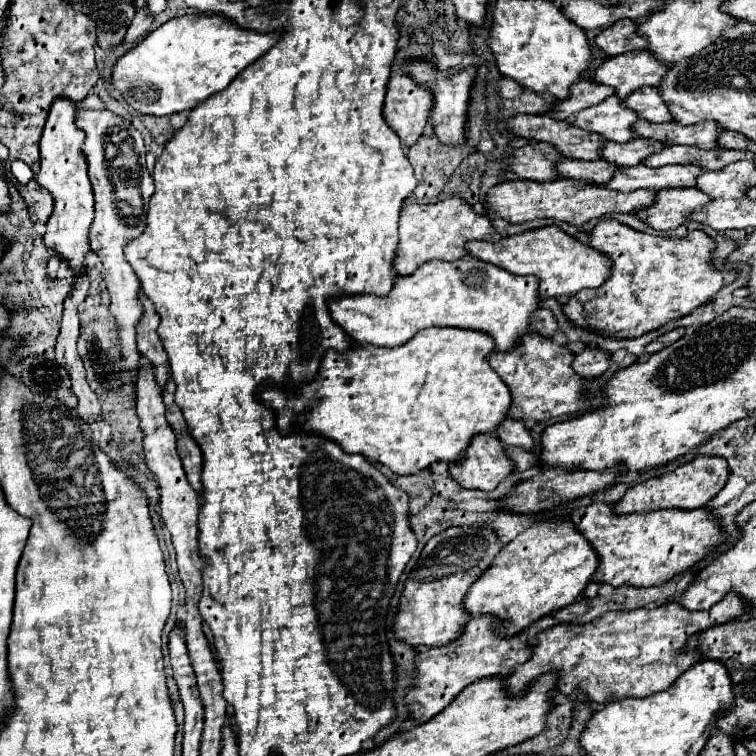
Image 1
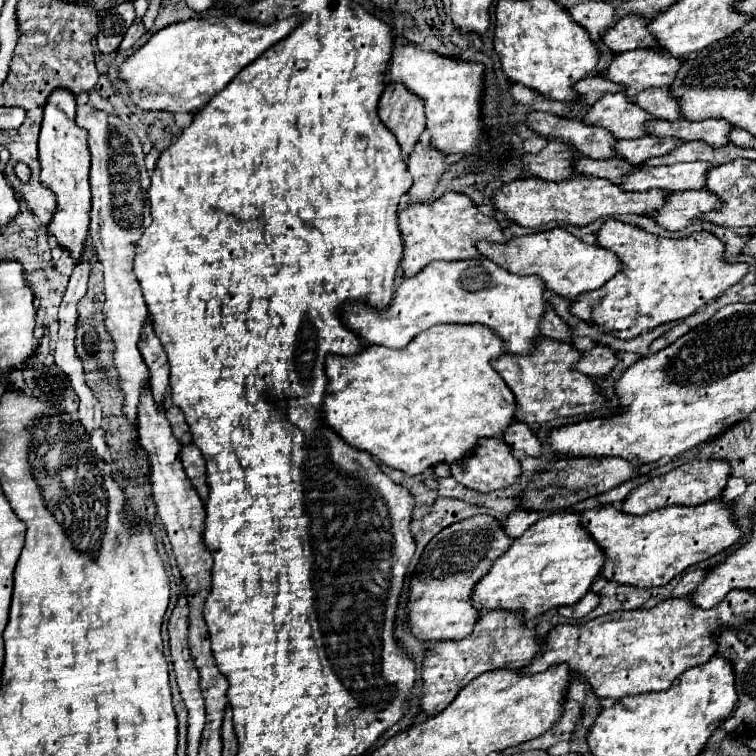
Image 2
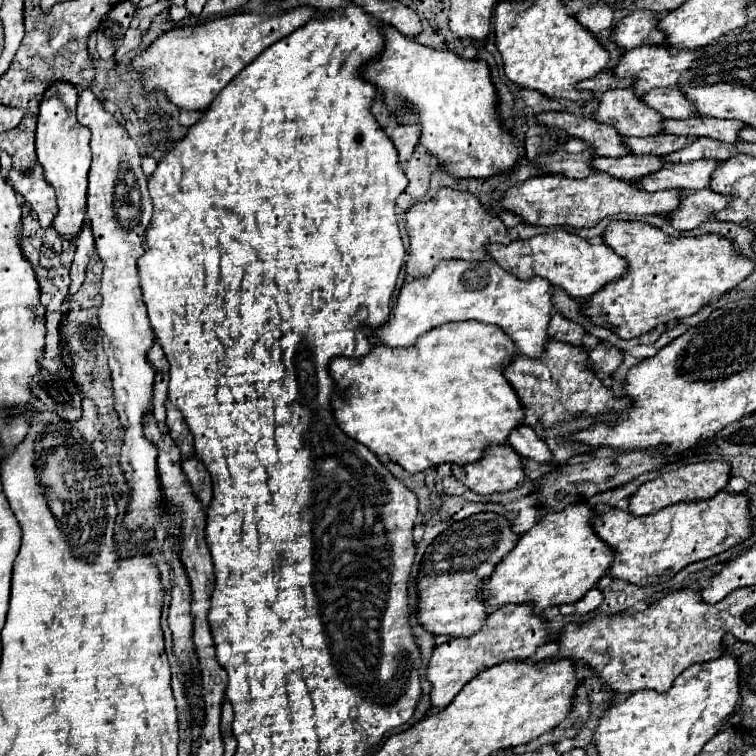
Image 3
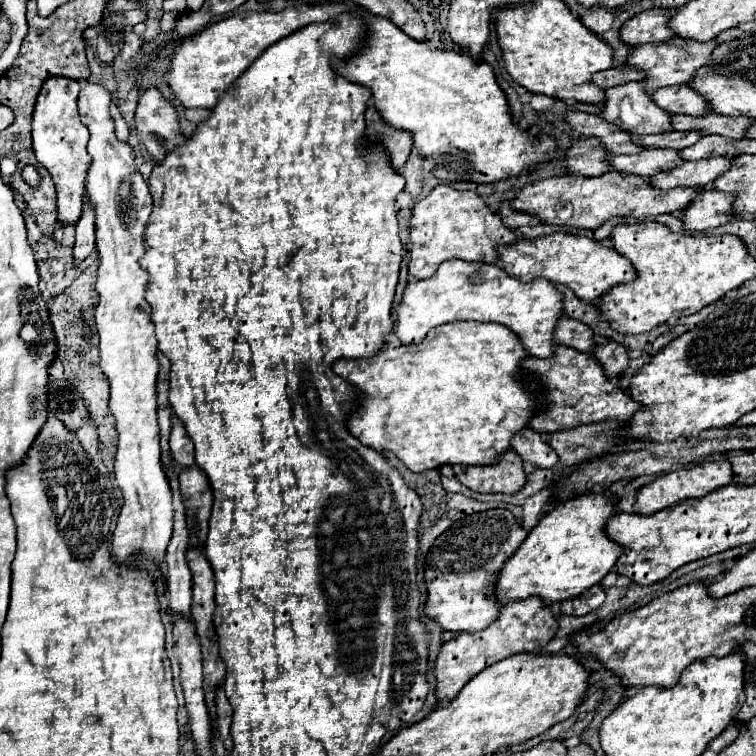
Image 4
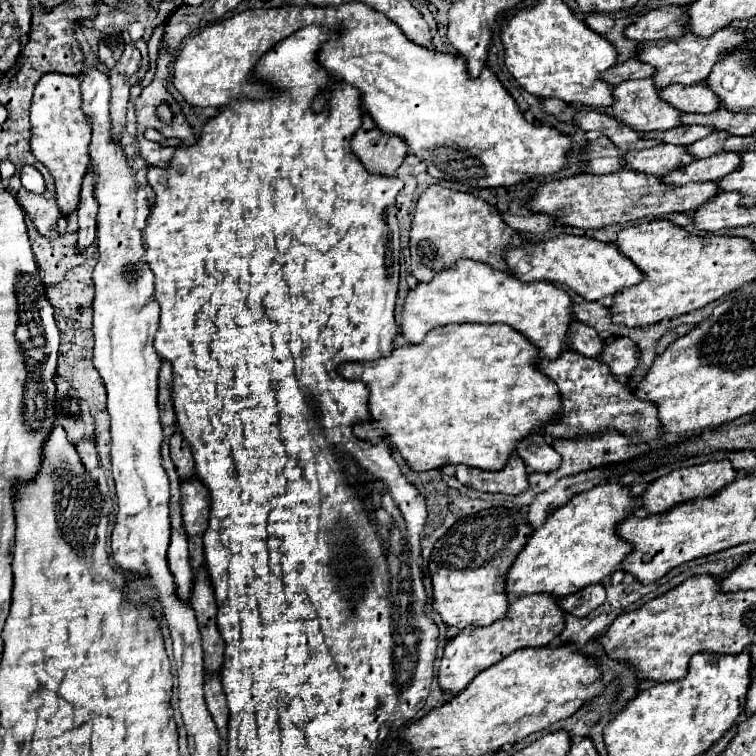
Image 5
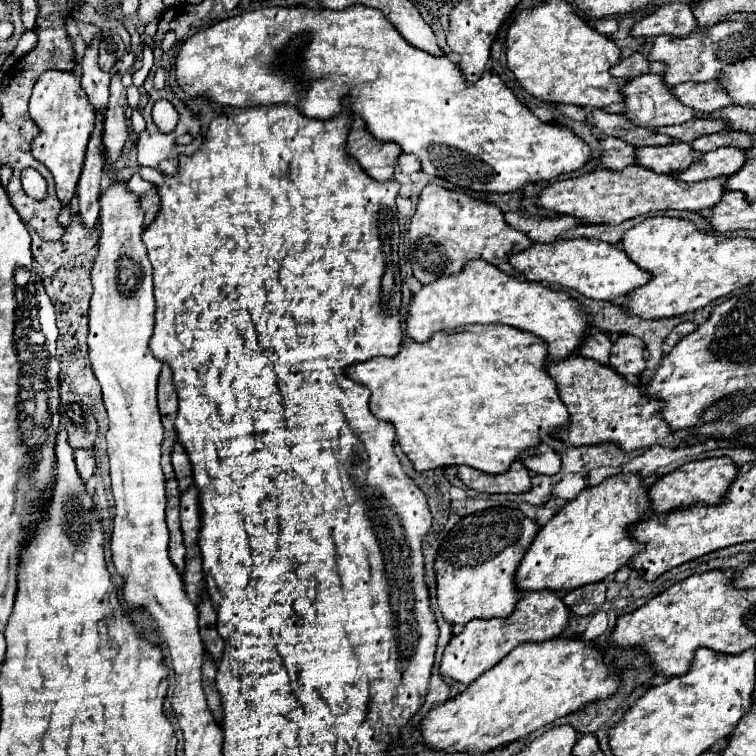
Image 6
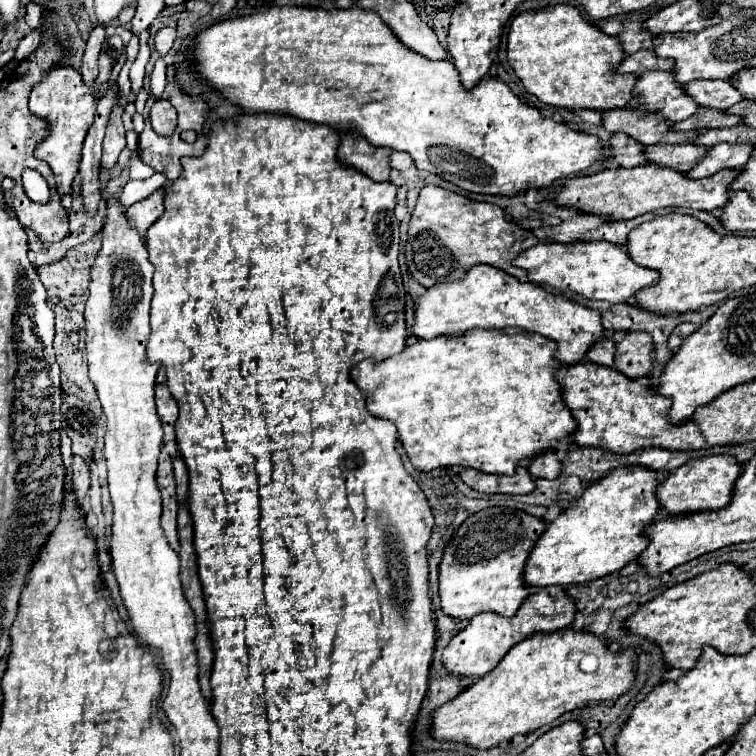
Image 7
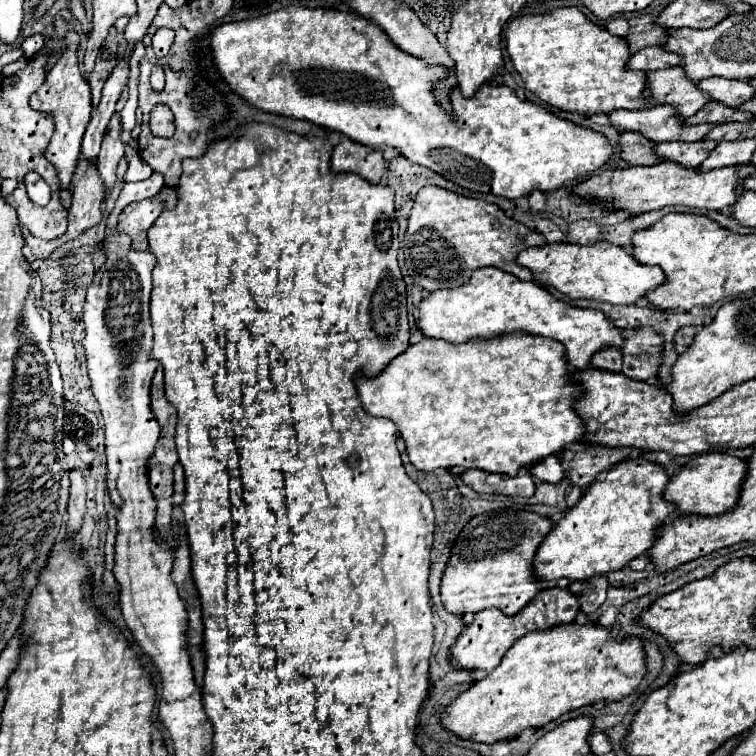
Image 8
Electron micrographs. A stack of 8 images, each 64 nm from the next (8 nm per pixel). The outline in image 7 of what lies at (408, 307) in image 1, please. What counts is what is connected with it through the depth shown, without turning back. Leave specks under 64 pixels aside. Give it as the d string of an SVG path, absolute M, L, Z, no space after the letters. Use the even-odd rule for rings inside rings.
M472 266L462 280L434 284L414 302L414 324L410 332L416 338L430 340L436 336L464 334L472 328L506 328L518 326L538 332L556 342L556 360L576 364L586 358L588 348L604 334L600 314L560 294L552 294L534 282L518 282L510 274L488 266Z

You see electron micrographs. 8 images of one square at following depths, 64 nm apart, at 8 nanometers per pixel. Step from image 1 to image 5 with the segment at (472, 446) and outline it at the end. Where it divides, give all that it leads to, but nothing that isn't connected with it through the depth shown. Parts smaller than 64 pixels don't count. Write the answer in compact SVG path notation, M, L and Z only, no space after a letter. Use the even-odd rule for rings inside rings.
M512 454L506 466L498 472L488 472L480 468L456 466L456 478L478 492L500 492L500 494L520 494L528 488L528 474L520 456Z

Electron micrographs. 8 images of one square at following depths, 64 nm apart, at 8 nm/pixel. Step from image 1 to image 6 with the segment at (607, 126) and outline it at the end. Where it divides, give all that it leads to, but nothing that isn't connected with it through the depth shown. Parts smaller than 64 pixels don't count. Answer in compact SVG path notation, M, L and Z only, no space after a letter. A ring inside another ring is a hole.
M644 74L640 78L632 78L624 84L622 88L624 96L624 116L634 124L634 126L644 126L644 128L660 128L660 126L672 126L672 124L684 124L690 120L696 112L690 108L684 108L672 92L666 88L666 84L660 80L658 74Z

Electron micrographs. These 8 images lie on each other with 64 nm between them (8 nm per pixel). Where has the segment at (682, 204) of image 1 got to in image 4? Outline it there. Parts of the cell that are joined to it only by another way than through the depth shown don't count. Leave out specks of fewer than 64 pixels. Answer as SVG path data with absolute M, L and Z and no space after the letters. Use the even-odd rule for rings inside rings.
M702 190L684 210L682 224L686 230L706 230L720 226L736 216L732 216L732 200L724 192L716 190Z

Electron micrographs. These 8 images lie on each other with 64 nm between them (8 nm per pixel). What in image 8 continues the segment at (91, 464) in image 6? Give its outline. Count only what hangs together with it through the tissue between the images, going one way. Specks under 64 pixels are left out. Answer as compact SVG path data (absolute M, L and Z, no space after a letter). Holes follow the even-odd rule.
M80 470L70 472L70 502L68 502L68 522L66 534L72 538L82 526L82 518L86 512L86 480Z

